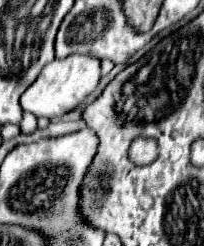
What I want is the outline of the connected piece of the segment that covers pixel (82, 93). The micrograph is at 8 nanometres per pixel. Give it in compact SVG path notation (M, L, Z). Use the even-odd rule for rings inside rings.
M69 55L65 59L55 59L51 61L51 65L45 65L43 73L39 73L35 83L25 89L21 97L21 107L33 113L35 117L47 117L47 119L61 117L73 111L79 103L83 103L83 99L97 87L99 77L101 77L99 59L91 55Z

